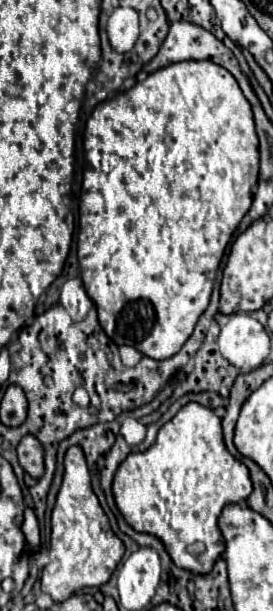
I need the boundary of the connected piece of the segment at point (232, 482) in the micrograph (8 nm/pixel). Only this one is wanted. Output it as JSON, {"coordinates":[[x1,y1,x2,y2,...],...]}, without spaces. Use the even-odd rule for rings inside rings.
{"coordinates":[[188,402,178,410,178,414,170,422,166,422,160,428,156,442,146,452,130,454,120,464,114,476,112,490,118,510,136,532,148,532,158,536,164,542,176,566,206,574,210,572,216,558,226,550,226,542,218,528,218,516,226,504,238,504,250,496,252,480,248,468,226,450,222,438,222,424,220,418,214,414,214,410,198,402],[194,542,204,544,204,554,192,554,188,550,190,544]]}

